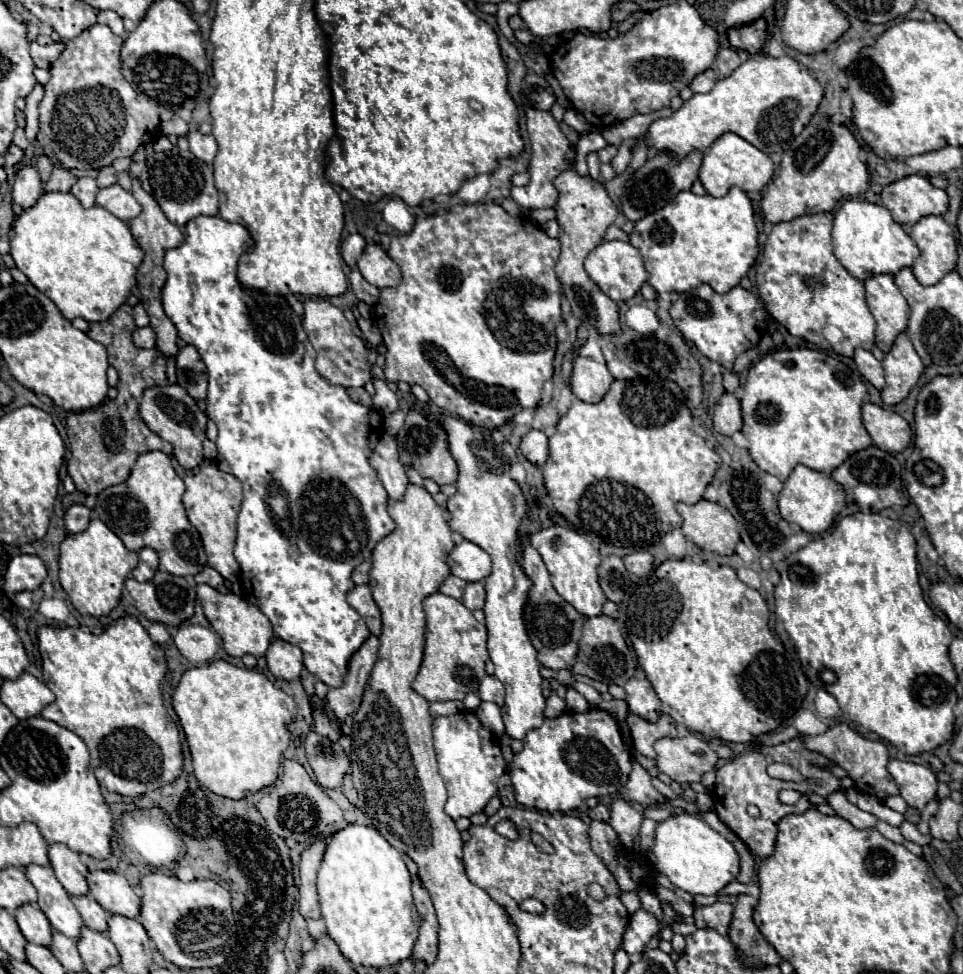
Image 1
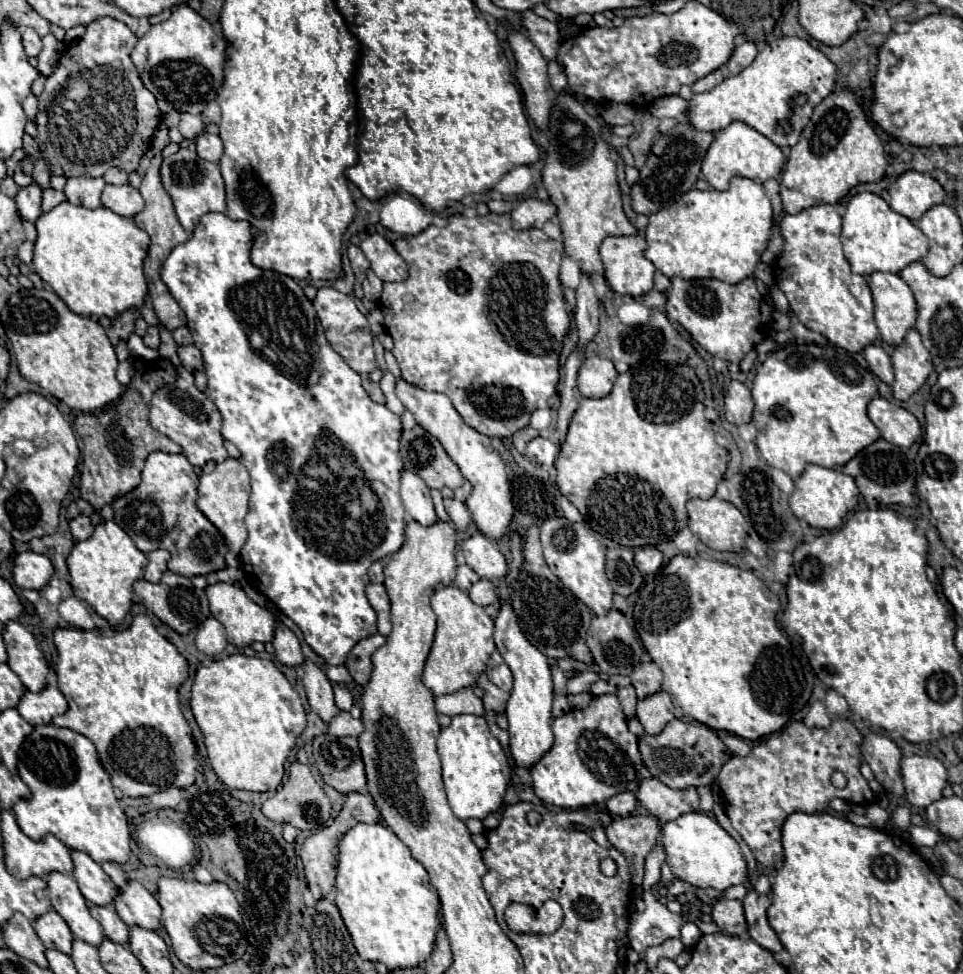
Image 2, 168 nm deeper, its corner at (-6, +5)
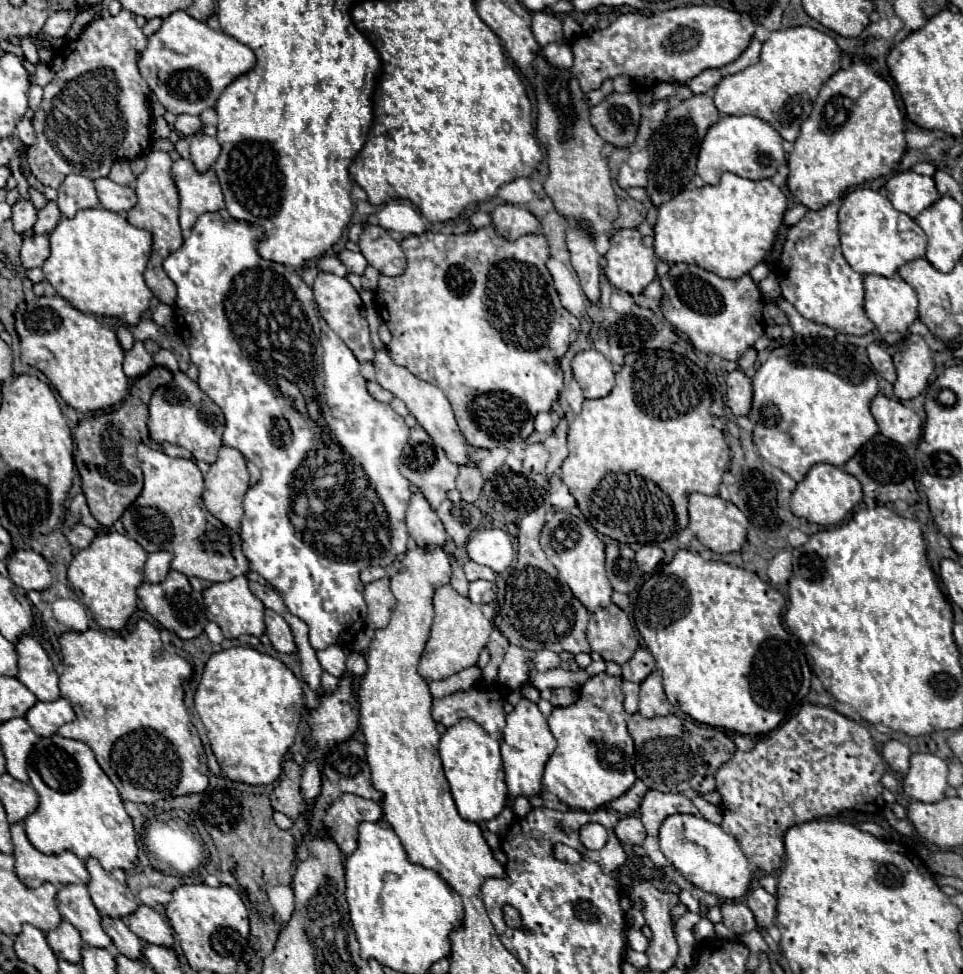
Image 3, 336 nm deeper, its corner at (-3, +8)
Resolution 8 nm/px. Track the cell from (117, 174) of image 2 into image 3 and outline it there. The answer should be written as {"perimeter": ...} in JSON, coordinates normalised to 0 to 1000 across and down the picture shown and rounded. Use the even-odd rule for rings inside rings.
{"perimeter":[[[121,164],[121,166],[115,170],[113,183],[115,183],[117,187],[121,187],[121,189],[136,189],[136,187],[140,185],[140,181],[138,181],[132,164]]]}

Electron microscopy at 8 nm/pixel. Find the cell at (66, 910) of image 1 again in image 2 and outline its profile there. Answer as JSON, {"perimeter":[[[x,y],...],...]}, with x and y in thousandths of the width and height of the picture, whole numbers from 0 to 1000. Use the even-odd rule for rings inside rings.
{"perimeter":[[[52,896],[50,917],[56,935],[73,950],[77,962],[102,972],[108,964],[108,956],[106,950],[93,939],[91,927],[83,917],[79,902],[64,896]]]}

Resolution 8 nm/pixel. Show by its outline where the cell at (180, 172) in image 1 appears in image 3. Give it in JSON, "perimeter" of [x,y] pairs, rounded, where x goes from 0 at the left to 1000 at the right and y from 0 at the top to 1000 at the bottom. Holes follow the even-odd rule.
{"perimeter":[[[194,162],[182,164],[178,179],[188,203],[188,218],[186,218],[188,236],[190,242],[196,242],[202,226],[209,220],[227,218],[234,214],[232,197],[219,172],[215,177],[207,177]]]}

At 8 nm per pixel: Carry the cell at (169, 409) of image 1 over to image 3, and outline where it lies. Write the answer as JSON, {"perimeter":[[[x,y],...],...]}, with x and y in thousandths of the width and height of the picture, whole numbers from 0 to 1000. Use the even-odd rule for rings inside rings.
{"perimeter":[[[182,382],[180,392],[173,396],[167,396],[159,402],[159,409],[155,413],[155,446],[157,452],[178,454],[184,458],[194,460],[202,472],[213,472],[215,476],[221,476],[225,472],[225,464],[232,458],[232,423],[229,419],[207,400],[207,396],[192,384]]]}

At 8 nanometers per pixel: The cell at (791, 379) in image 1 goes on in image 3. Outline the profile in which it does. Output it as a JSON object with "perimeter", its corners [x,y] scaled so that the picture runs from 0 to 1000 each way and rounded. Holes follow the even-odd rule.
{"perimeter":[[[823,349],[805,357],[782,386],[782,417],[778,423],[778,431],[782,433],[782,454],[794,474],[811,480],[826,495],[834,493],[844,476],[857,474],[875,478],[913,444],[902,423],[902,413],[911,402],[913,398],[907,380],[875,355],[859,353],[857,357],[846,349]]]}

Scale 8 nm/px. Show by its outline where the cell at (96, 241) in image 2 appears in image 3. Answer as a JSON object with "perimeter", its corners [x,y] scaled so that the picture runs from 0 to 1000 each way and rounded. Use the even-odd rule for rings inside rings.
{"perimeter":[[[94,214],[94,216],[82,216],[78,224],[63,224],[61,230],[51,240],[53,248],[53,261],[45,269],[43,277],[47,287],[59,298],[63,306],[67,306],[76,316],[88,322],[99,324],[117,324],[134,335],[142,335],[146,329],[146,320],[151,320],[157,312],[157,298],[153,296],[148,287],[151,271],[155,267],[157,259],[157,240],[153,236],[144,236],[136,232],[128,222],[121,218],[109,216],[109,214]]]}

